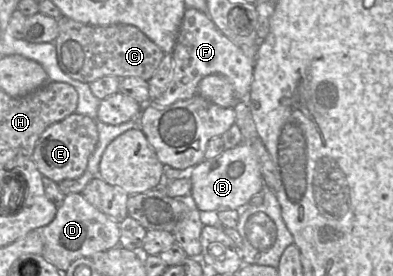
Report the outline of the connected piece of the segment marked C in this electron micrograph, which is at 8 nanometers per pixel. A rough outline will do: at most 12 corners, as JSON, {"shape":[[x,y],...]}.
{"shape":[[65,16],[58,64],[91,83],[147,82],[164,52],[133,25],[93,26]]}

